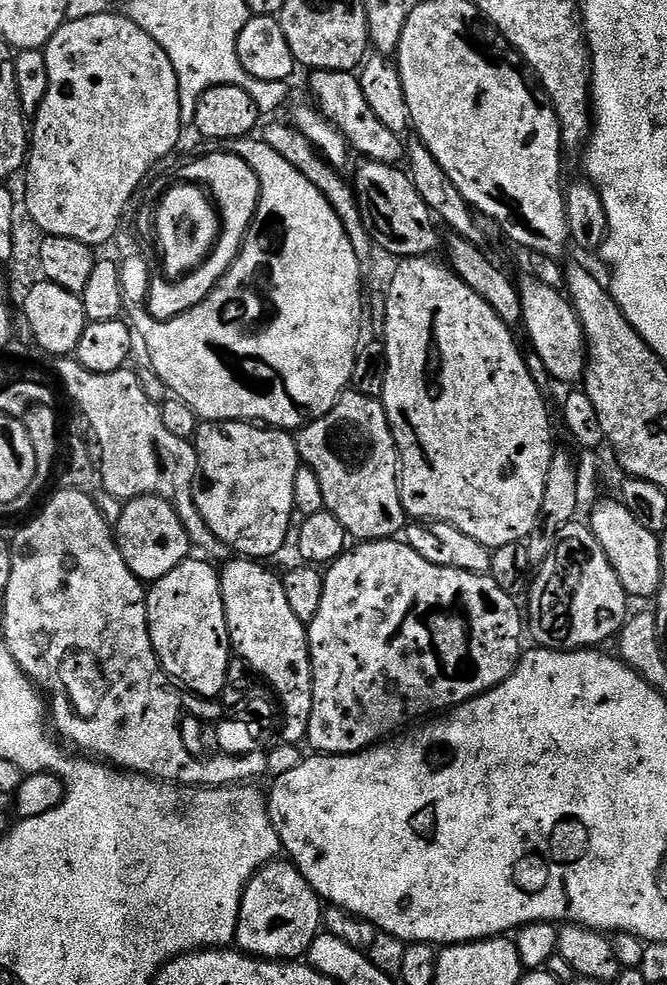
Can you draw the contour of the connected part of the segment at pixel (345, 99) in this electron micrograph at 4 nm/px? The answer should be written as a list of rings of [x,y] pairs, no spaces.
[[[314,70],[309,76],[308,86],[313,105],[339,130],[353,153],[361,152],[361,157],[393,166],[405,159],[405,141],[384,125],[375,116],[374,110],[370,110],[370,102],[366,102],[366,94],[362,94],[360,79],[355,73]]]

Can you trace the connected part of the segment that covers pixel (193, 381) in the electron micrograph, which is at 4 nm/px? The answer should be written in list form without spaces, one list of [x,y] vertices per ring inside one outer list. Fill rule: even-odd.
[[[245,138],[242,140],[223,141],[222,151],[226,154],[234,154],[242,158],[254,170],[254,174],[260,179],[260,206],[248,232],[244,235],[244,244],[236,255],[236,260],[230,266],[230,270],[220,280],[220,283],[209,292],[206,299],[197,308],[183,312],[175,316],[173,320],[145,319],[140,332],[144,335],[144,344],[148,347],[148,360],[151,370],[156,372],[158,378],[165,383],[169,393],[175,399],[186,402],[196,411],[201,421],[214,420],[243,420],[245,422],[259,422],[264,426],[271,426],[281,430],[299,430],[305,424],[330,414],[330,410],[338,402],[338,398],[349,391],[352,383],[352,344],[356,344],[356,304],[362,298],[362,263],[354,254],[354,247],[350,244],[350,238],[343,228],[338,214],[331,208],[330,202],[282,154],[270,146],[266,146],[263,138]]]

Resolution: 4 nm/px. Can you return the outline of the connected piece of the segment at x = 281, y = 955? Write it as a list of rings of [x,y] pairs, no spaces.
[[[277,858],[254,873],[244,888],[235,947],[262,960],[296,962],[322,931],[322,901],[295,864]]]

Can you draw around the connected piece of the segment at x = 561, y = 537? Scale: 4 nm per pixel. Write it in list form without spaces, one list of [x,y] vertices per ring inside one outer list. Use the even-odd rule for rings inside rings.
[[[575,522],[562,526],[552,553],[535,569],[526,588],[526,632],[541,648],[592,650],[617,635],[630,615],[630,597],[606,558],[591,527]]]

